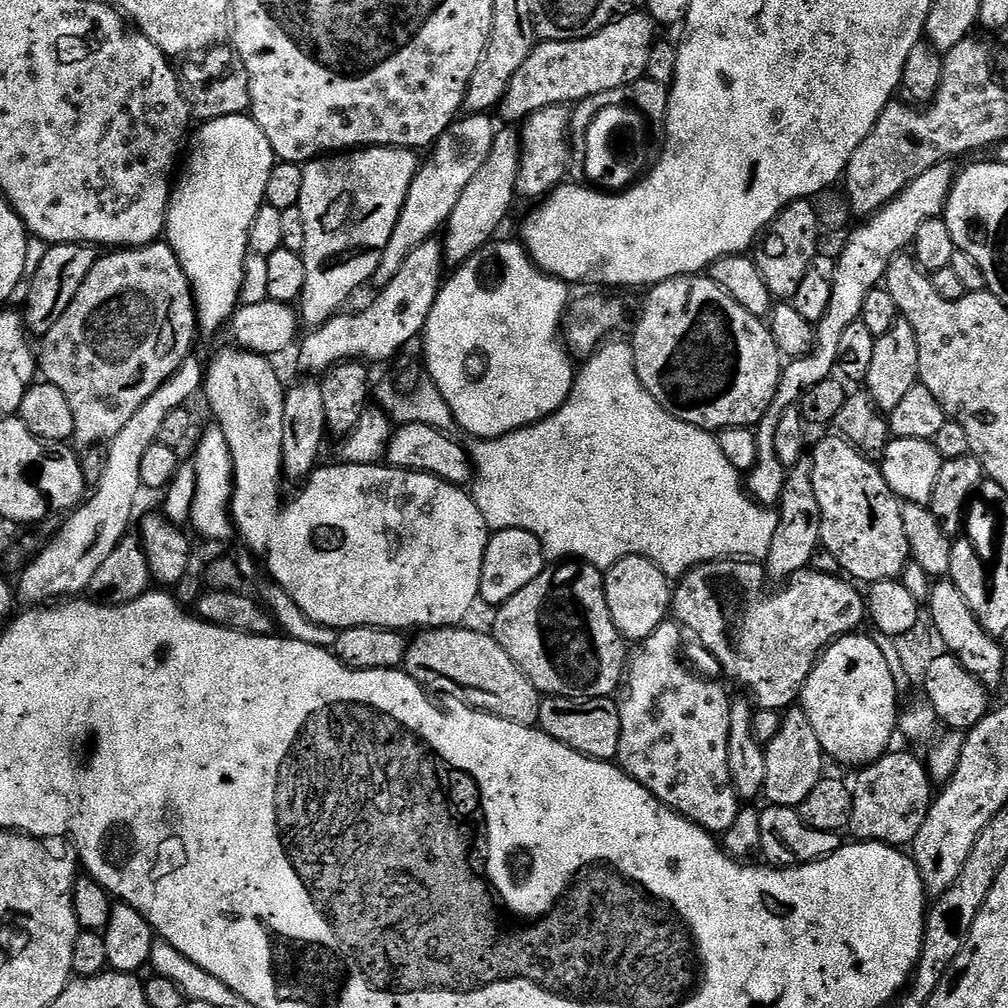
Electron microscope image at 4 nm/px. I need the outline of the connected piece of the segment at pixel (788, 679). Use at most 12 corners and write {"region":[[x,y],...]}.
{"region":[[699,564],[671,613],[757,709],[865,623],[851,579]]}

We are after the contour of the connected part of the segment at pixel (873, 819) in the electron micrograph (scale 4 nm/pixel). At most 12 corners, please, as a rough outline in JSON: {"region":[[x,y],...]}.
{"region":[[889,750],[851,781],[847,831],[903,849],[934,799],[923,759]]}

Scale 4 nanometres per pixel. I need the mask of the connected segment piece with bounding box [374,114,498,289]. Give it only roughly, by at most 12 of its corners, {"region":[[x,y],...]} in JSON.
{"region":[[461,115],[419,165],[377,289],[448,223],[498,124]]}

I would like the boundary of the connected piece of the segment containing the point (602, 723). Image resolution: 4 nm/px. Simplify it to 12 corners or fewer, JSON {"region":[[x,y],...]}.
{"region":[[544,696],[541,732],[589,760],[617,759],[615,699]]}

